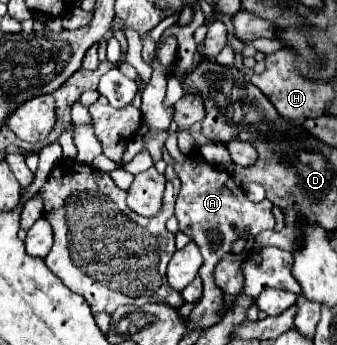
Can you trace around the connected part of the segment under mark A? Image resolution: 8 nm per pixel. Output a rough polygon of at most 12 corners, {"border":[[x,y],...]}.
{"border":[[190,157],[174,169],[180,231],[200,247],[202,327],[222,311],[212,279],[242,229],[274,229],[272,203],[252,203],[228,171]]}

